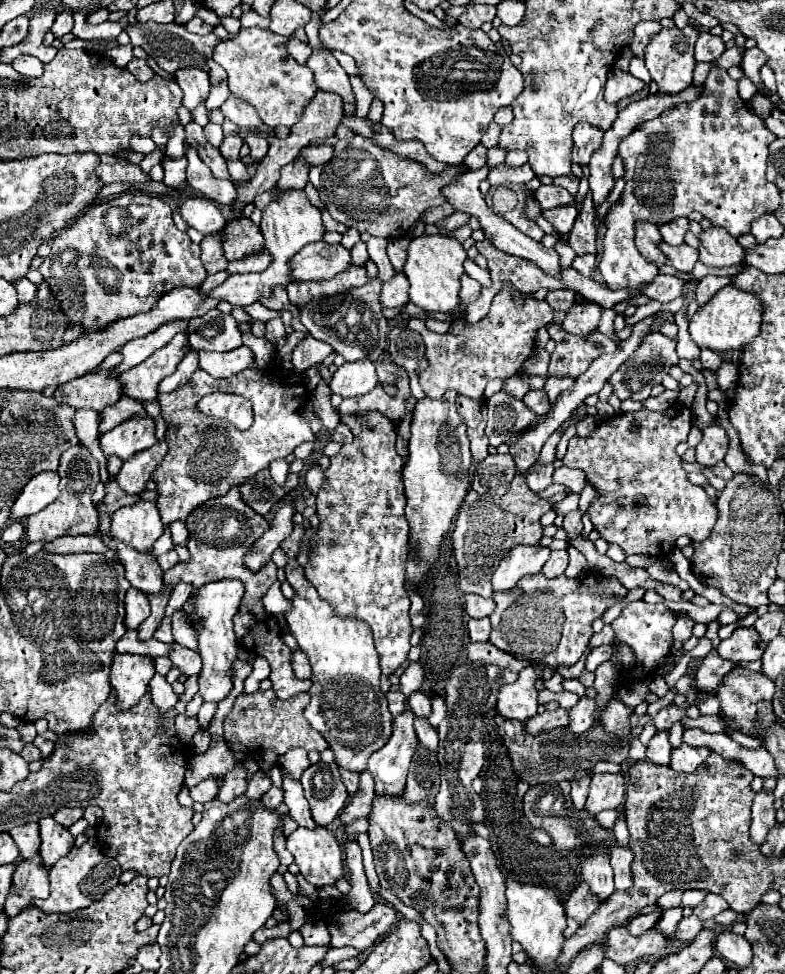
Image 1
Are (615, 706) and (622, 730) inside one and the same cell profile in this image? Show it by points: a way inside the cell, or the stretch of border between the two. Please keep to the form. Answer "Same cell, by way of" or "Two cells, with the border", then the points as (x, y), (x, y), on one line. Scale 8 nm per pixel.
Same cell, by way of (621, 718)

